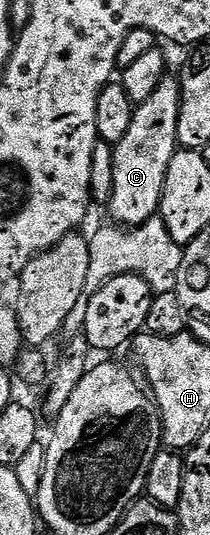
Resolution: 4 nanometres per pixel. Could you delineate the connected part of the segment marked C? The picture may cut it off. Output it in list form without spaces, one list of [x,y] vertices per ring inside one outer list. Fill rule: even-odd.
[[[166,76],[150,100],[133,109],[126,136],[115,143],[113,156],[113,192],[110,201],[113,223],[133,228],[157,217],[160,197],[166,184],[170,160],[178,149],[176,133],[180,115],[180,84],[175,77]]]

